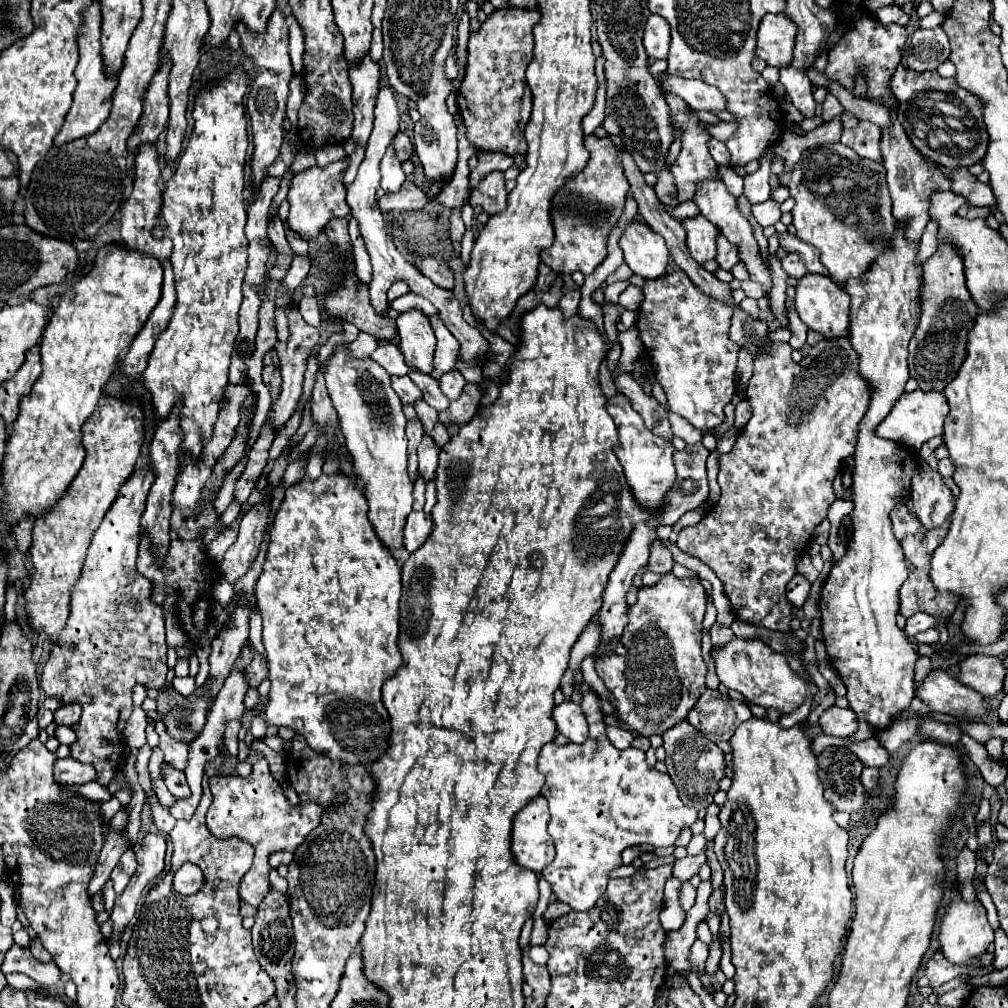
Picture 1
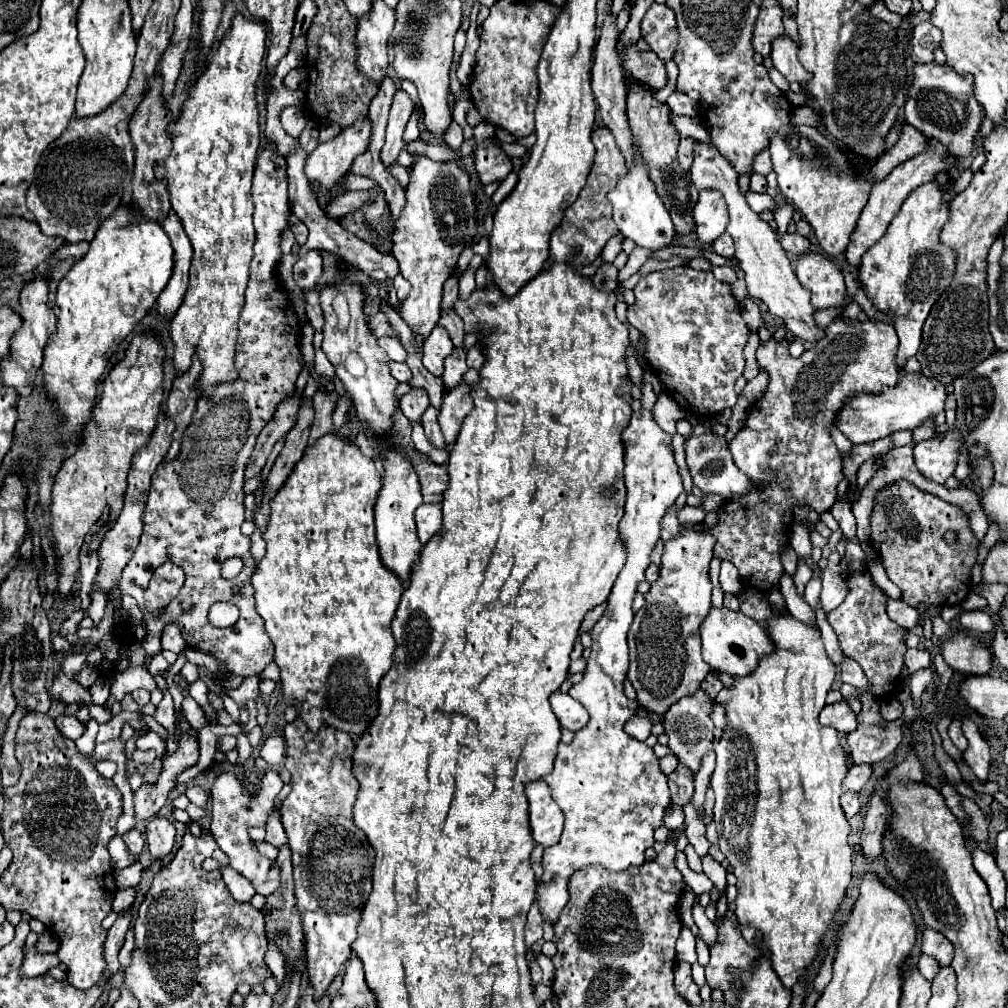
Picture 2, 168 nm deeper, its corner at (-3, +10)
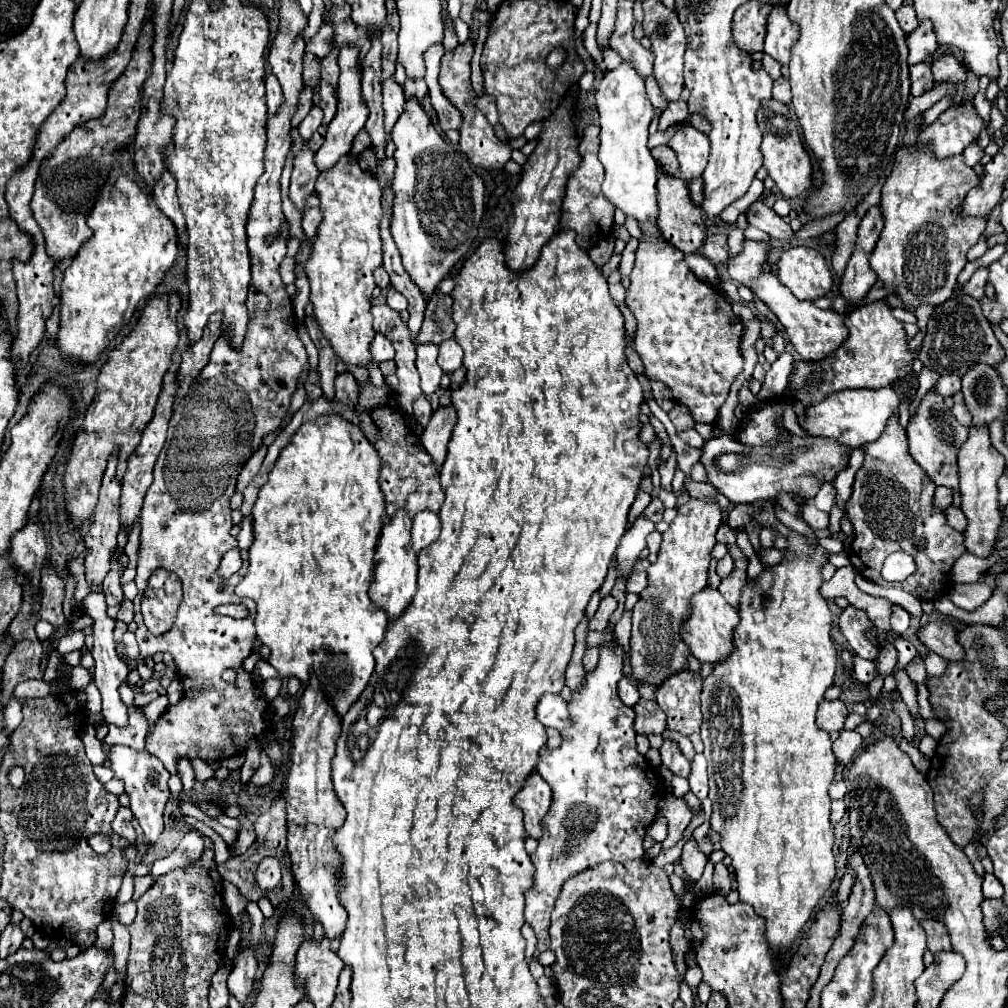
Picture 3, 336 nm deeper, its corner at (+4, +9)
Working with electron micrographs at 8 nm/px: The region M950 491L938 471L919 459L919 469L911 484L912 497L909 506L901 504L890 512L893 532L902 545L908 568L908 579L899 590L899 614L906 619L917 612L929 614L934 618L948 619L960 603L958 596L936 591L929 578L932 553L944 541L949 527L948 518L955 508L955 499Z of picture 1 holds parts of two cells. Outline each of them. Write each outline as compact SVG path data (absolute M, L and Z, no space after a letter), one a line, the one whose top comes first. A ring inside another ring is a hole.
M922 459L911 484L911 513L924 525L926 530L942 527L955 508L955 499L944 479Z
M904 504L897 506L893 512L890 512L890 520L895 538L902 545L908 568L908 579L903 582L899 590L899 614L907 619L917 614L917 612L922 612L934 618L948 619L960 603L958 596L936 591L929 578L930 559L934 550L946 537L949 527L948 521L944 522L941 528L926 530L920 520L916 518L916 515L911 513L910 506Z

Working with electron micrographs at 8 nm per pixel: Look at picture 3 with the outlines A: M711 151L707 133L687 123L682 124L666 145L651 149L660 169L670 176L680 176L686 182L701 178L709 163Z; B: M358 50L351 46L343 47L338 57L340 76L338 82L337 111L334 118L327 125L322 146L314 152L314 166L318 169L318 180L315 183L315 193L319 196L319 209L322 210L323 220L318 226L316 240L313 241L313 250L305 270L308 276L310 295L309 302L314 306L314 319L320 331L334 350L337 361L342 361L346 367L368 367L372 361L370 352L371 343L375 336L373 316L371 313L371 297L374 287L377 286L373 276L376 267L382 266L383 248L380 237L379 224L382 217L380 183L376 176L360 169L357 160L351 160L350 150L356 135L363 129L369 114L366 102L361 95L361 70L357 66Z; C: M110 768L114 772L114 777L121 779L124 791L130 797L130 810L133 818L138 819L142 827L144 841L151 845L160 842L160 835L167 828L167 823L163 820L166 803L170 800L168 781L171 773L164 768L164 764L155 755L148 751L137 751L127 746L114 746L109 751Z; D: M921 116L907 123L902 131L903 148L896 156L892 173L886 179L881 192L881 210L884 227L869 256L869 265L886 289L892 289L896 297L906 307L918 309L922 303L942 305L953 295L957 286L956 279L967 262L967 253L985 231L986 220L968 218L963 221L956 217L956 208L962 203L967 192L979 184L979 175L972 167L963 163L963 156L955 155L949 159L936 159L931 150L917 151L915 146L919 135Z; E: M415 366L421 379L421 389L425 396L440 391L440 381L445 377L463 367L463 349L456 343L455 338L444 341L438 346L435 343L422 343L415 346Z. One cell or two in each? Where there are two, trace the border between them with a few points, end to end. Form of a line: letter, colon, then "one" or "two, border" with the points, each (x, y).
A: two, border (667, 143), (677, 157), (679, 175)
B: two, border (349, 155), (342, 156), (330, 168), (319, 172)
C: one
D: one
E: two, border (439, 346), (436, 361), (446, 375)

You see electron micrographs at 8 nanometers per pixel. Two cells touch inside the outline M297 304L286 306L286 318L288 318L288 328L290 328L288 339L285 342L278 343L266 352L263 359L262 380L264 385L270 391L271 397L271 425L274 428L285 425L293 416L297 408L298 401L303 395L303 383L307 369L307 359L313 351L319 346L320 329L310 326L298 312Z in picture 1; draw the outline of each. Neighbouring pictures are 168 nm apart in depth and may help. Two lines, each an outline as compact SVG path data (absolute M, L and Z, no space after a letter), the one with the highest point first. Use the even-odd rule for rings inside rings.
M297 304L286 306L286 318L288 318L288 328L290 328L288 339L285 342L278 343L277 354L279 358L279 369L282 376L282 386L279 393L279 398L275 404L270 407L271 411L271 425L274 428L285 425L286 422L293 416L297 408L298 401L303 395L303 383L305 372L307 369L307 359L312 355L313 351L319 346L320 329L310 326L298 312Z
M278 346L273 347L266 352L263 359L262 380L264 385L270 391L271 405L279 398L279 393L282 386L282 376L279 369L279 358L277 354Z

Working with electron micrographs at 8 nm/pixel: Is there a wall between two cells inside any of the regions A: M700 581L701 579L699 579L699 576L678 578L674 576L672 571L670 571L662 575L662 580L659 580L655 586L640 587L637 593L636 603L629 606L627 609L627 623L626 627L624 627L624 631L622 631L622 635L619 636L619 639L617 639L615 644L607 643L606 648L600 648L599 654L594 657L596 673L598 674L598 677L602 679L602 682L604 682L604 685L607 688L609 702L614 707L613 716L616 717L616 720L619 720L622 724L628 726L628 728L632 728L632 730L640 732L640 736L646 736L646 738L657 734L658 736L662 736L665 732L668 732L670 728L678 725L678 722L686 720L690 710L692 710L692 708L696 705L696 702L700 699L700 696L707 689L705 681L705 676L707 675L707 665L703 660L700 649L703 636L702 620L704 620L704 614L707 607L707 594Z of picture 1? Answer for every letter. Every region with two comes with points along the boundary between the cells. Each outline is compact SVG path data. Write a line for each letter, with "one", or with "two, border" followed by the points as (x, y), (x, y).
A: one

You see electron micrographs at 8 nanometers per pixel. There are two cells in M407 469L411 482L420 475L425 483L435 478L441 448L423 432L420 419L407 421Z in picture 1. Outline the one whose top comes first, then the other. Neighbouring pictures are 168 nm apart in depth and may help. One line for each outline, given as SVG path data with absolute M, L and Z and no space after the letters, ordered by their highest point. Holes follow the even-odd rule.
M415 418L407 421L405 428L405 436L407 438L407 469L411 482L415 482L418 478L418 462L417 462L417 449L421 443L422 437L425 436L420 419Z
M423 436L417 449L418 474L425 483L435 478L441 448L429 436Z

